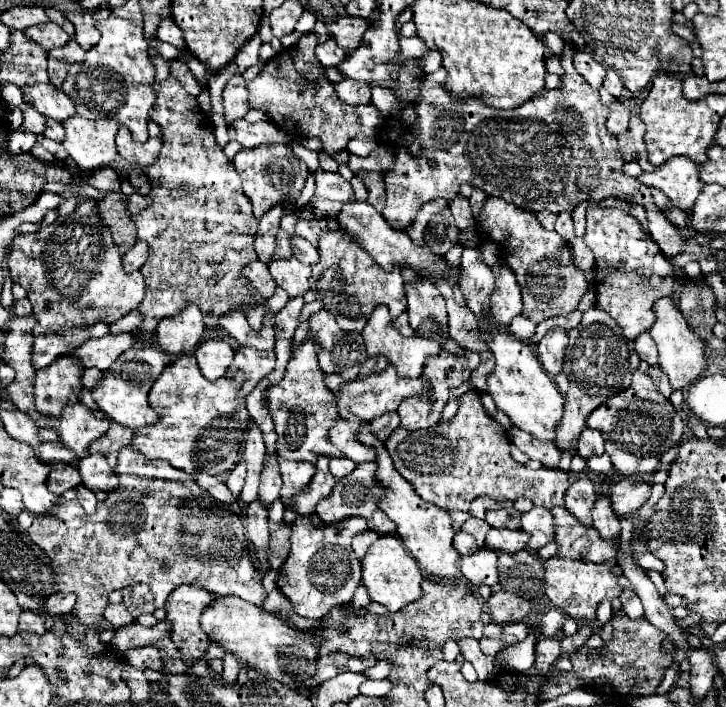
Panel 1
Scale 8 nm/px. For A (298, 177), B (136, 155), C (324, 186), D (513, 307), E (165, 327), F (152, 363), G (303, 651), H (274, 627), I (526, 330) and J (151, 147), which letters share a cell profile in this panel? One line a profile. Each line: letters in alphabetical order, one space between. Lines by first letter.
A
B J
C
D
E
F
G H
I

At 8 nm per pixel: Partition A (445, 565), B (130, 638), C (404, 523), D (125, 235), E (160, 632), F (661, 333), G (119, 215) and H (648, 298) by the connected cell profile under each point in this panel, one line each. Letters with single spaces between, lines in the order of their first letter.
A C
B E
D G
F
H

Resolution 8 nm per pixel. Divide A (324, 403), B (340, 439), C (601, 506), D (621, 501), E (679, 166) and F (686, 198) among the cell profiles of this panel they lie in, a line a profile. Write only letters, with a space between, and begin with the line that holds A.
A
B
C
D
E F

